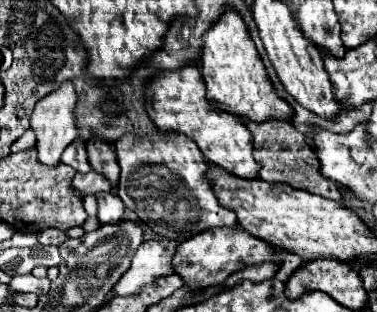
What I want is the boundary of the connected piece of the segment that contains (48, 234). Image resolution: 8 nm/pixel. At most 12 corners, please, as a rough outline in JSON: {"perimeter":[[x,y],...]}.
{"perimeter":[[47,228],[38,233],[44,246],[63,243],[68,239],[66,231]]}

